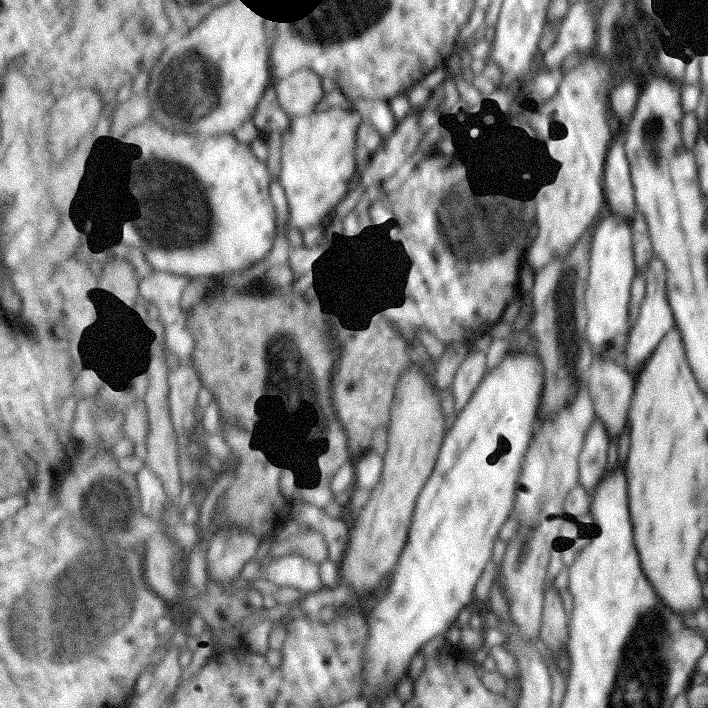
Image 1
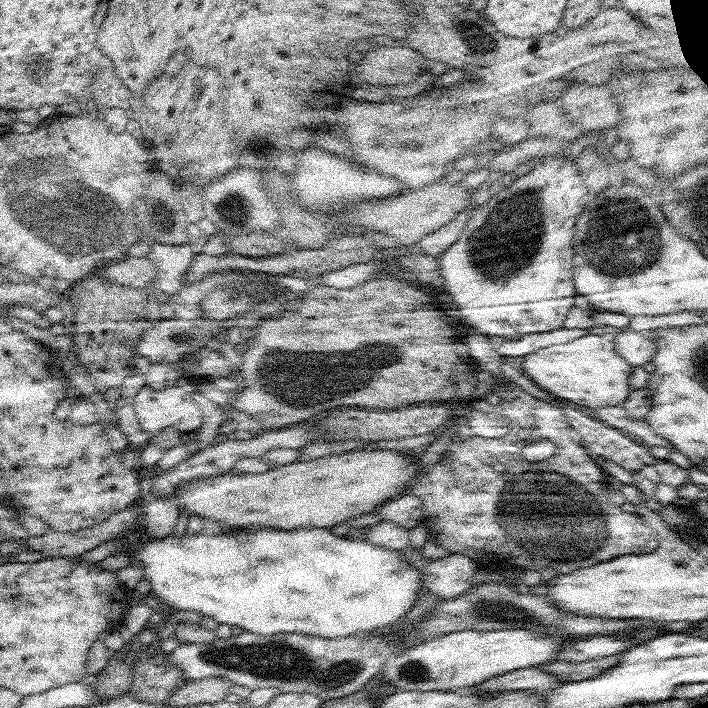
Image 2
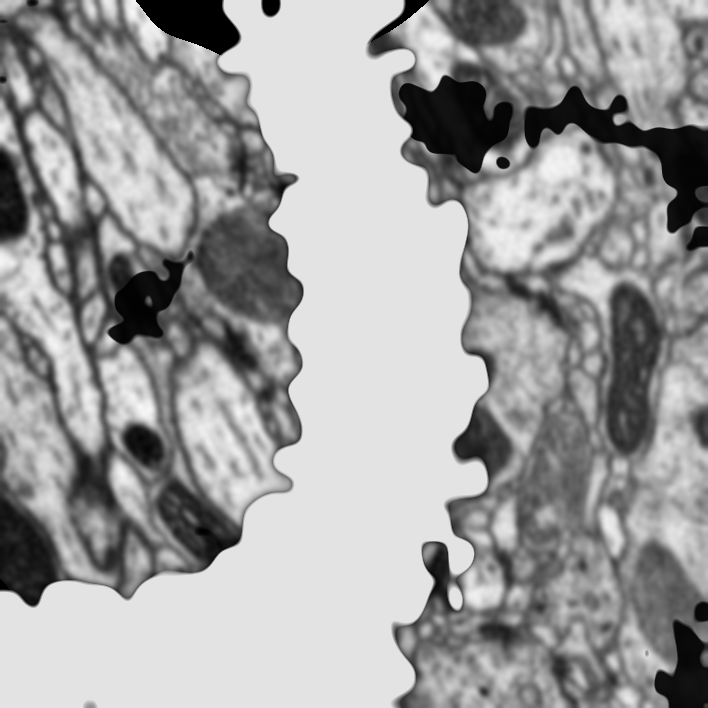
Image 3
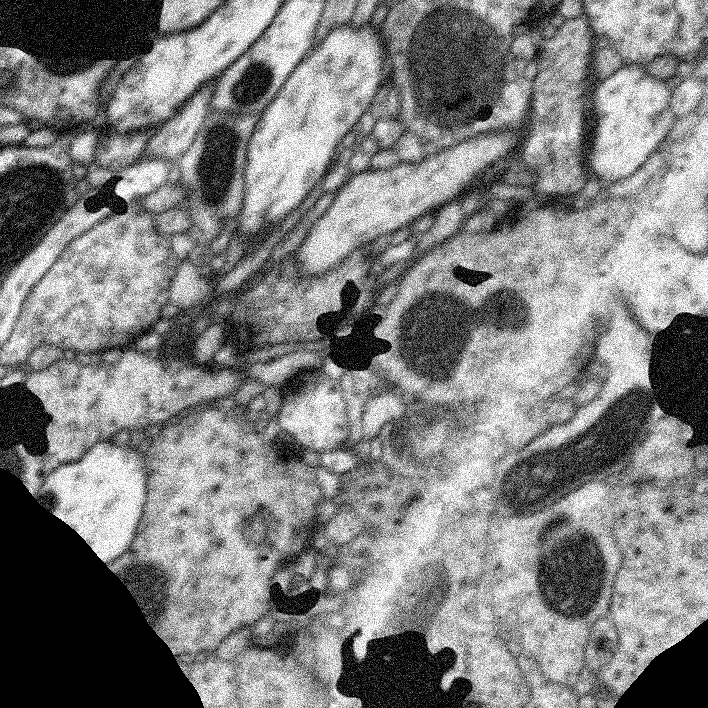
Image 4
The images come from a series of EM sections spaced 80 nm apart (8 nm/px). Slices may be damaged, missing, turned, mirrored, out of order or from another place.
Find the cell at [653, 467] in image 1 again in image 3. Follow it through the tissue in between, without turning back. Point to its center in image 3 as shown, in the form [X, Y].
[39, 464]

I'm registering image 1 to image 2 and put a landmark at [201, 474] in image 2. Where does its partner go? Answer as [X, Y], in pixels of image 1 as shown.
[361, 537]

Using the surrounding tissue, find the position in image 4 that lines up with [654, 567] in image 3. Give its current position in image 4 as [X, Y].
[423, 578]

